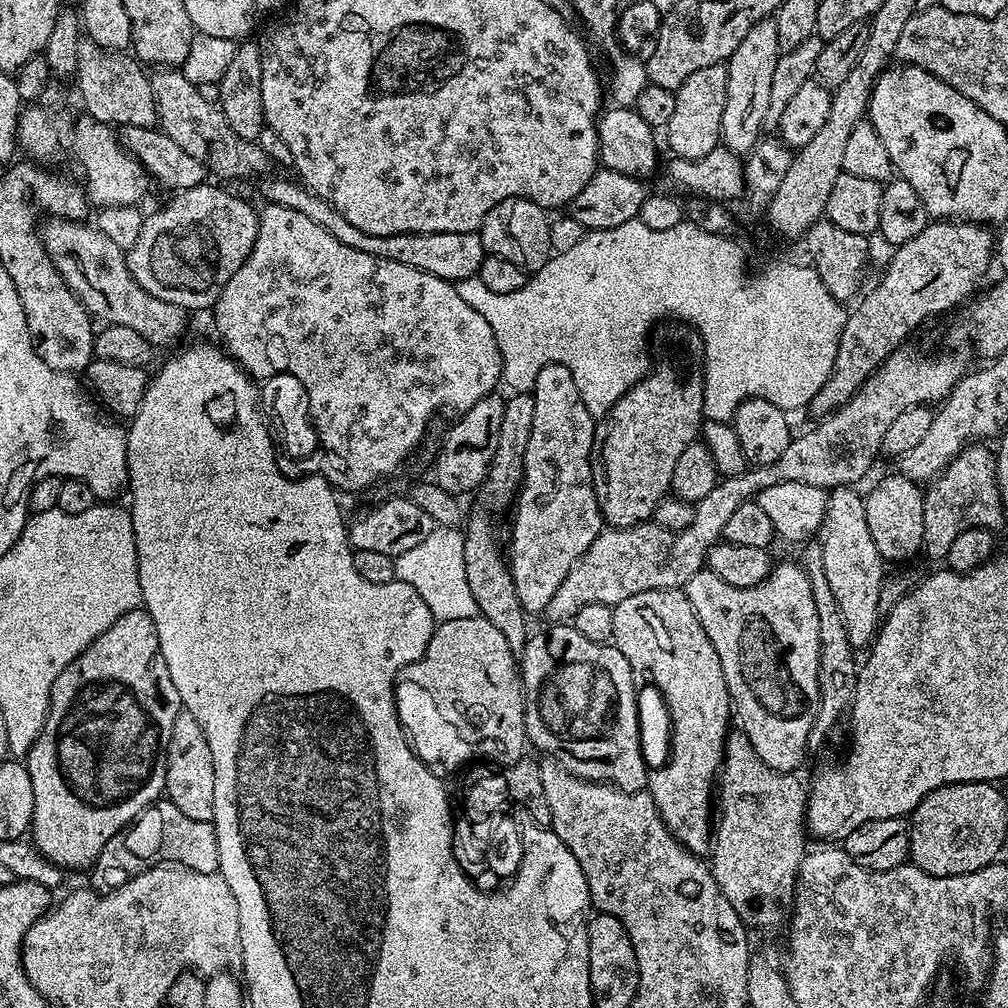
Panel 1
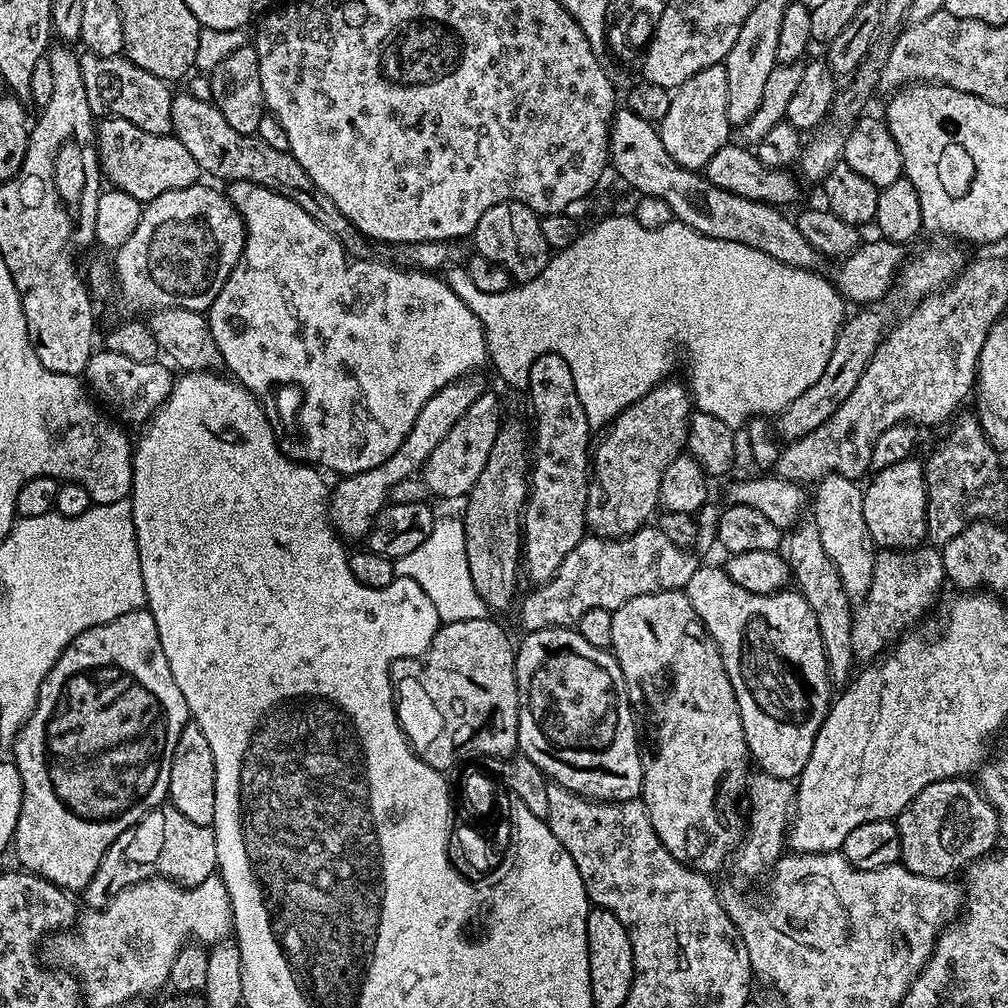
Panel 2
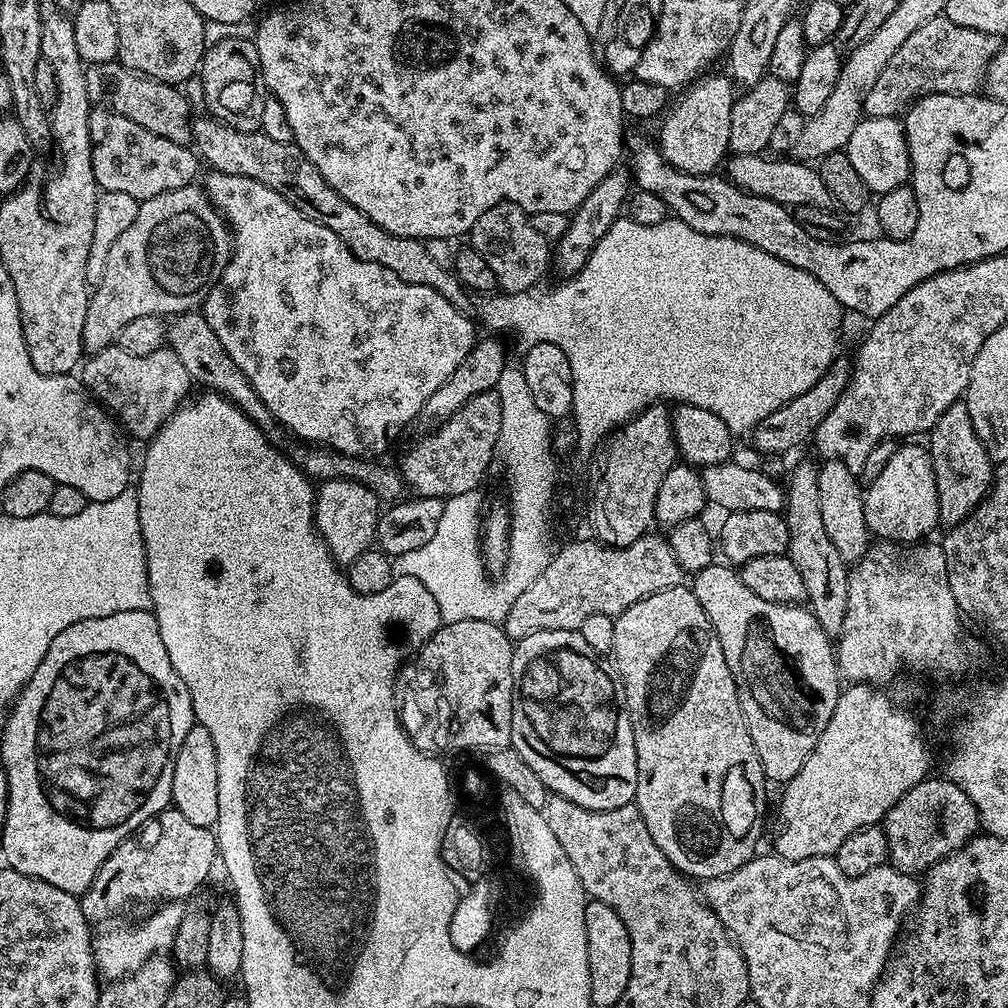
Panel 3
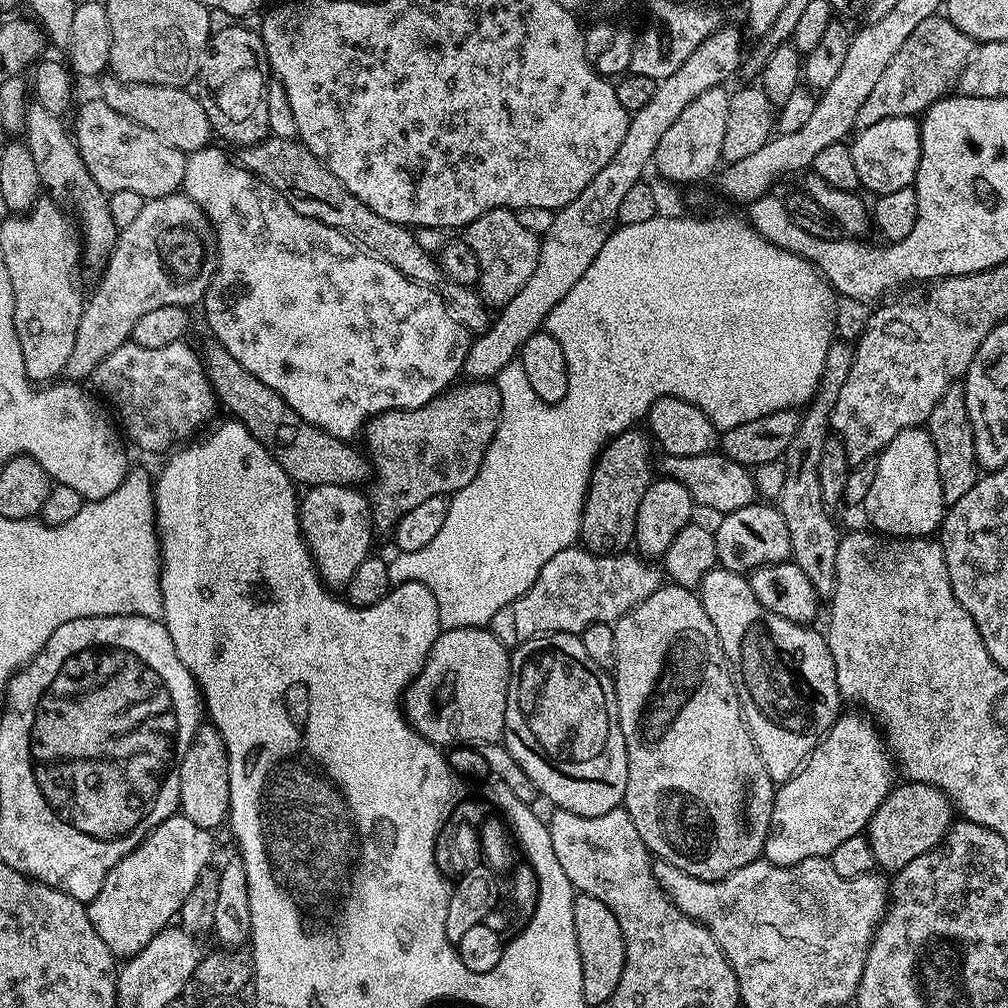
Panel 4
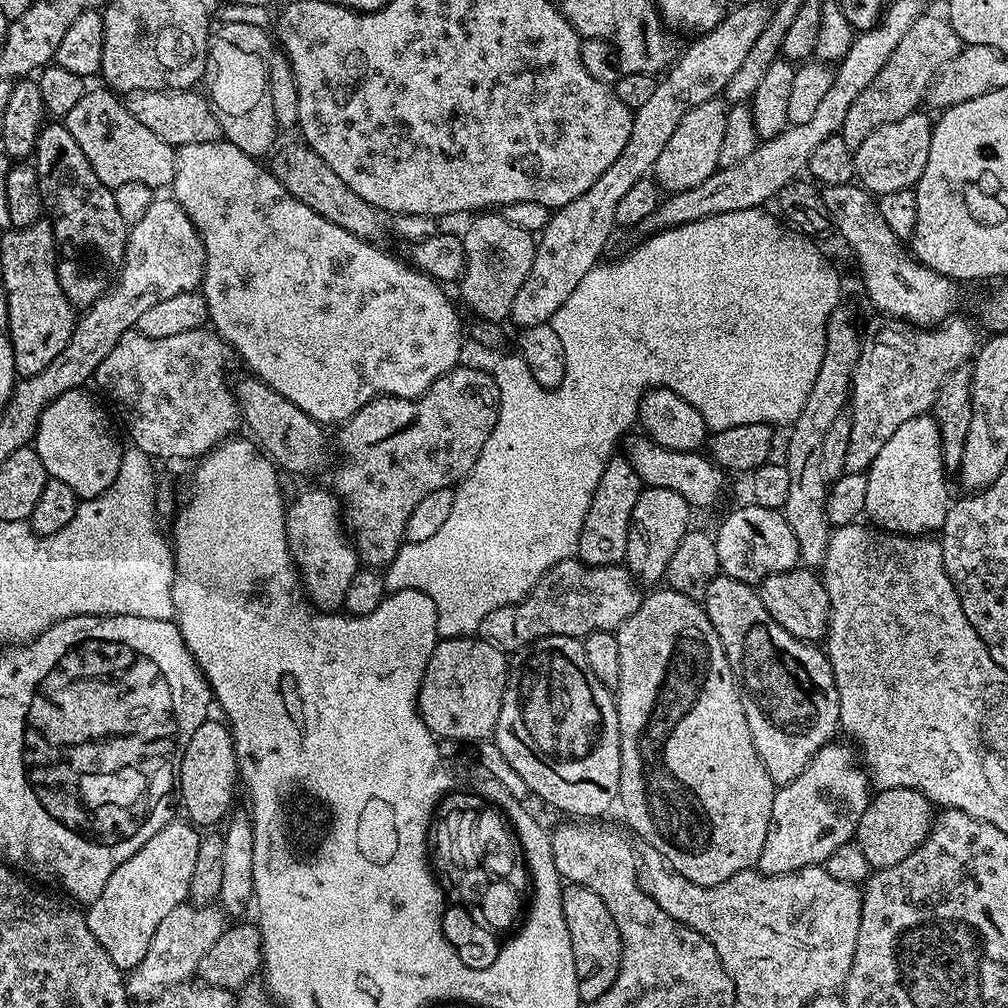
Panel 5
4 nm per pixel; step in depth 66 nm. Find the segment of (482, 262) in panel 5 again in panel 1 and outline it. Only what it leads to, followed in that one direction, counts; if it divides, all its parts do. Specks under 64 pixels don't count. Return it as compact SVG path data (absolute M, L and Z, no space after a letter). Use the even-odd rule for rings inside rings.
M506 198L486 214L478 229L485 253L506 258L529 274L542 270L548 257L553 255L550 246L550 216L545 208L526 198Z

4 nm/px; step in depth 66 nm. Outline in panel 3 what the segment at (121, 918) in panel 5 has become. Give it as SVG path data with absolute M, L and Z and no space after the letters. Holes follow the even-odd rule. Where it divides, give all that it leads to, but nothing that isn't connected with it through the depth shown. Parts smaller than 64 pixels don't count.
M169 806L163 812L159 812L153 820L147 820L143 826L137 830L132 836L127 836L119 846L114 850L114 854L110 854L110 858L106 858L106 862L102 862L102 866L98 870L98 874L94 878L94 882L85 890L83 896L79 897L82 906L82 914L86 914L89 924L99 925L99 920L104 920L107 916L116 916L123 908L128 908L131 904L152 904L148 906L156 906L161 902L184 902L191 892L196 892L204 884L204 879L212 872L212 863L217 863L218 849L216 847L216 834L213 829L203 828L202 826L194 826L194 822L189 822L187 818L176 809L175 806Z

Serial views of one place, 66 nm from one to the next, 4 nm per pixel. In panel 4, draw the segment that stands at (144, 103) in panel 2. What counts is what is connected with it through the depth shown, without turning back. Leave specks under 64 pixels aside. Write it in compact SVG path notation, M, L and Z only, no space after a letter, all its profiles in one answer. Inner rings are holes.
M108 74L99 81L99 99L110 106L110 110L118 110L130 122L138 122L138 126L146 126L153 134L158 134L166 146L185 154L200 152L209 147L213 139L212 120L208 116L205 101L191 96L187 87L162 86L161 84L143 84L142 82L130 82L125 84Z

